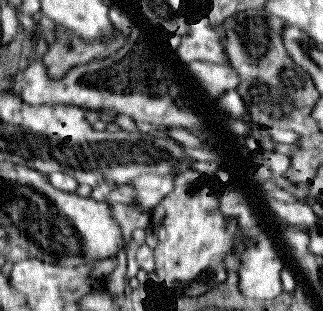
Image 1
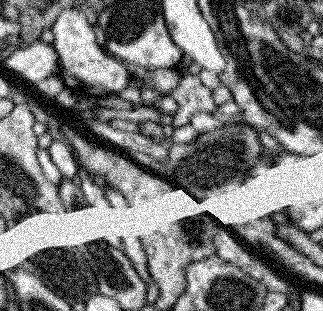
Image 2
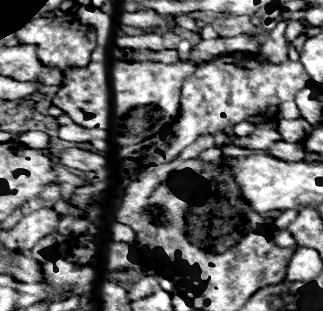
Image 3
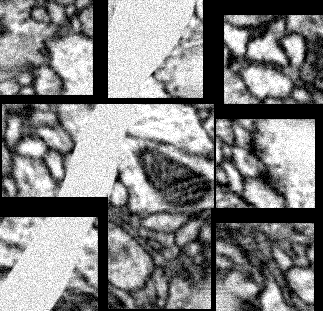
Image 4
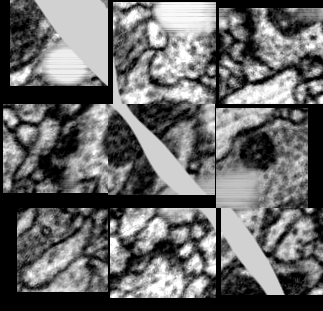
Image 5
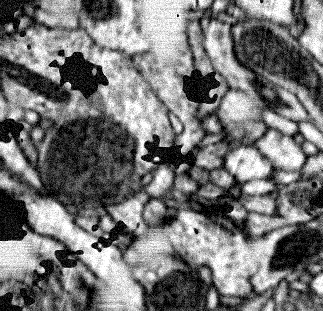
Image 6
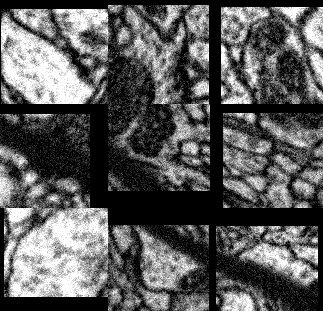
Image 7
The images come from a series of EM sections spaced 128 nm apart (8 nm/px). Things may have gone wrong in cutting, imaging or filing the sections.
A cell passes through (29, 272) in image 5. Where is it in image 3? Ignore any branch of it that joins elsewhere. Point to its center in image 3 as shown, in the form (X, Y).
(81, 160)

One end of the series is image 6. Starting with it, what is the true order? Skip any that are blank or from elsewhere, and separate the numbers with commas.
6, 2, 1, 7, 3, 5, 4

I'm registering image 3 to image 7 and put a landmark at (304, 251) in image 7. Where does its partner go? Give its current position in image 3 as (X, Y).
(5, 217)

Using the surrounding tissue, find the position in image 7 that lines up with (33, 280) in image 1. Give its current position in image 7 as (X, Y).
(33, 261)

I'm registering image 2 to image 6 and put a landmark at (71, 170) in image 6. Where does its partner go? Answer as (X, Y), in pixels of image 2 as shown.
(242, 144)

